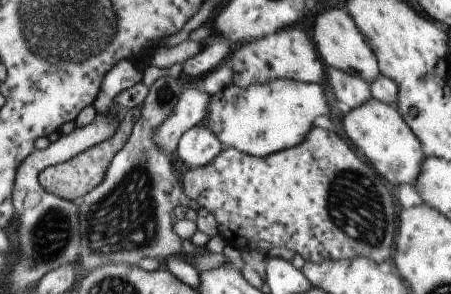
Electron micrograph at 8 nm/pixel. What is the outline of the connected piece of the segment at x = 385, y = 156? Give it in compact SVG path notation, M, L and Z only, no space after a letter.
M373 97L363 105L348 111L342 119L342 127L353 145L373 163L379 174L389 179L393 187L401 183L413 185L417 182L425 155L416 134L397 105Z

